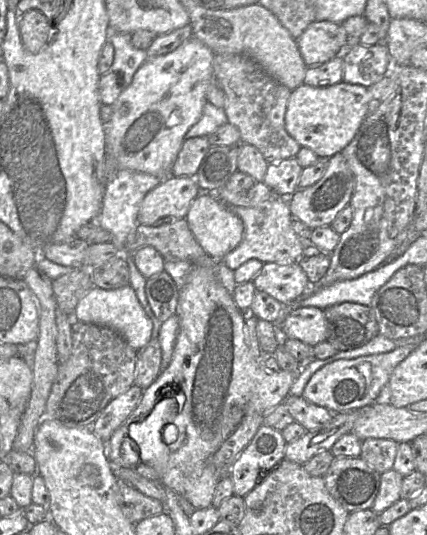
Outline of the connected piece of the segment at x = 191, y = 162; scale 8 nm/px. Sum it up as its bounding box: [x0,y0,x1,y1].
[170,136,211,178]

